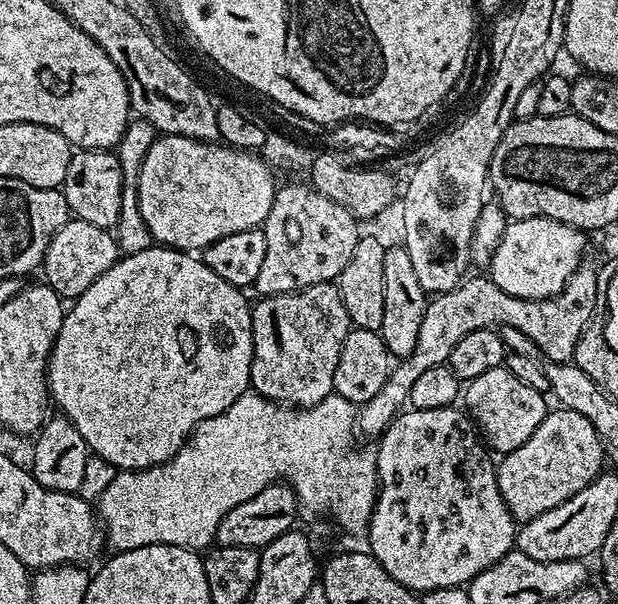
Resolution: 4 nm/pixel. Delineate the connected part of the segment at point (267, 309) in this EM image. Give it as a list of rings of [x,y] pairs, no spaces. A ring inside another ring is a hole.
[[[314,284],[289,294],[270,294],[250,310],[250,386],[271,402],[293,408],[313,406],[333,393],[334,368],[350,323],[339,285]]]

